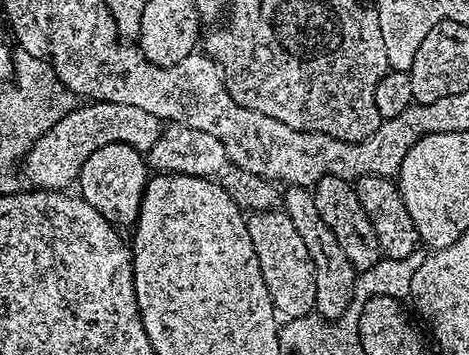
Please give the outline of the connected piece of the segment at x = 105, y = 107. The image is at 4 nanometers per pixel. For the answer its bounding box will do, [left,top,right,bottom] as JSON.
[25,102,161,191]

